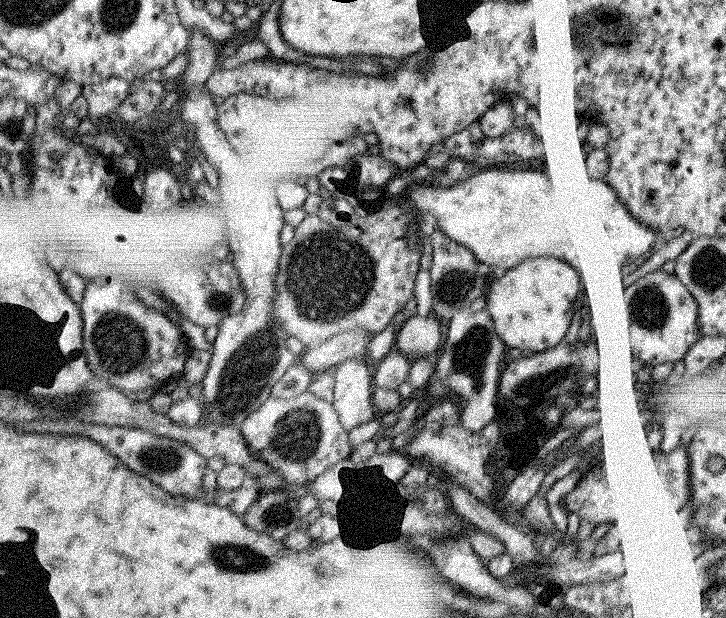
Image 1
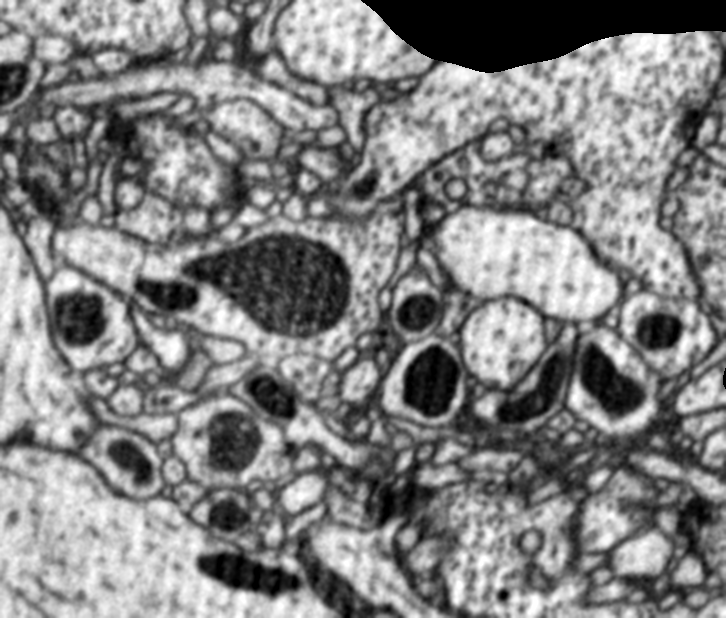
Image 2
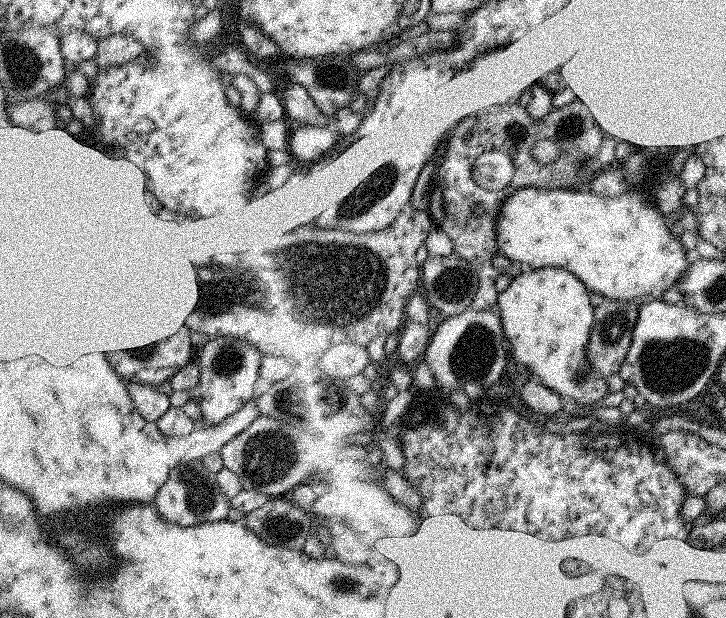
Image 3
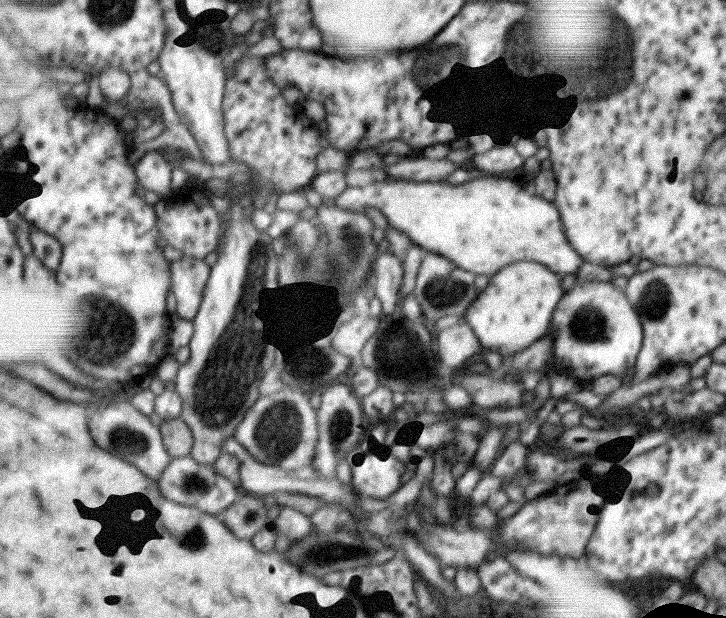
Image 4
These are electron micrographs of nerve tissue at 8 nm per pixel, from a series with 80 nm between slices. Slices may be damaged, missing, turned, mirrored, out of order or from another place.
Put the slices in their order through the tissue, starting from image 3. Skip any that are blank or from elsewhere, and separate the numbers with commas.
3, 2, 1, 4

